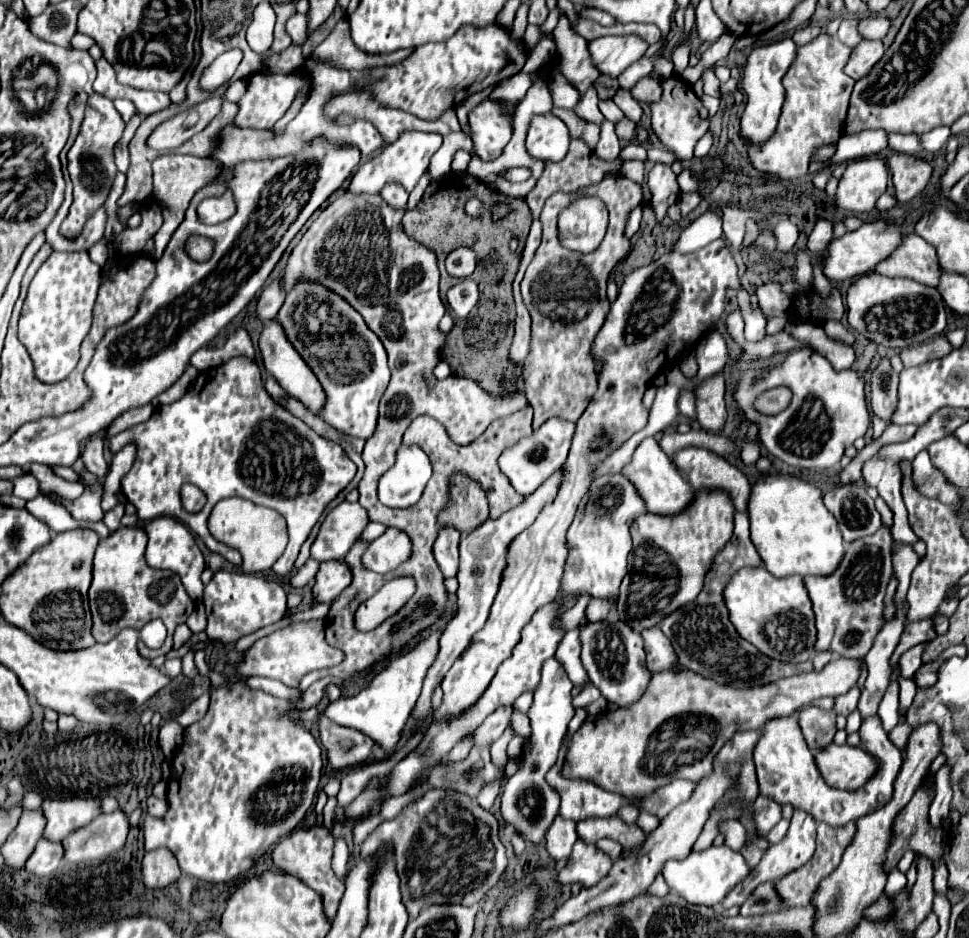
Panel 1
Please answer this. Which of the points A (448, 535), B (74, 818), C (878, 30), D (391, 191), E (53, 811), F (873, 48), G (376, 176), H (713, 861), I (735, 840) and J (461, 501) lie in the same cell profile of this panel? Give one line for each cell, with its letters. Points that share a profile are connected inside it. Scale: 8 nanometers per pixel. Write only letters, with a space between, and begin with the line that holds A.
A
B E
C
D
F
G
H
I
J

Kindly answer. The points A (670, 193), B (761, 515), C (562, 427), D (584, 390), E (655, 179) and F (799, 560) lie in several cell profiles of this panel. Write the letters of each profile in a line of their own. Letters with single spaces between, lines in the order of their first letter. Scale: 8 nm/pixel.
A E
B F
C
D

